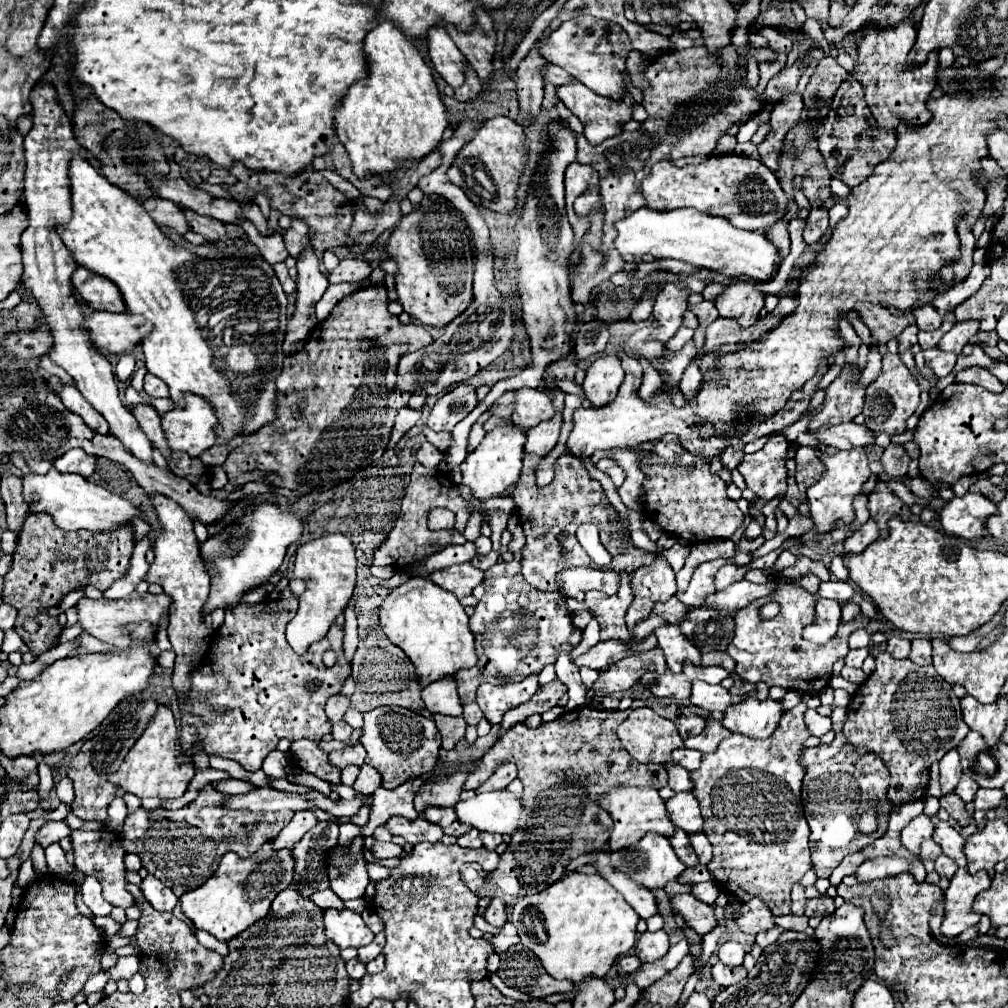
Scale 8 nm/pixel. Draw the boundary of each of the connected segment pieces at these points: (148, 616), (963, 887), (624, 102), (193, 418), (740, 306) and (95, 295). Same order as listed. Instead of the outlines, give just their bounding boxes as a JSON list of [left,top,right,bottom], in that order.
[[74,592,172,648],[942,868,990,936],[556,80,634,144],[162,394,216,456],[714,280,766,328],[72,266,124,312]]

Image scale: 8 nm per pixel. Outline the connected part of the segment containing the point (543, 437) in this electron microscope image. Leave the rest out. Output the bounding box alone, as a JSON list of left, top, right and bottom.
[524,390,566,456]

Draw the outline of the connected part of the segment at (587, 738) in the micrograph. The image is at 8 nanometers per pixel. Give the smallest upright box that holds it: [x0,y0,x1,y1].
[460,706,668,904]

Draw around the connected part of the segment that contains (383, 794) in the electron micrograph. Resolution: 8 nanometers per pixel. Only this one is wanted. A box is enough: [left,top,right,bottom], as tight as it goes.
[338,774,428,844]

